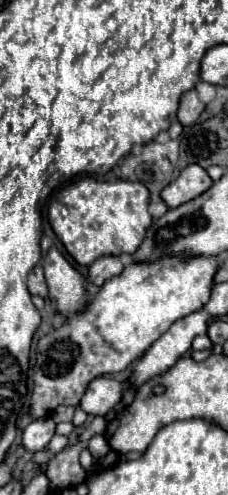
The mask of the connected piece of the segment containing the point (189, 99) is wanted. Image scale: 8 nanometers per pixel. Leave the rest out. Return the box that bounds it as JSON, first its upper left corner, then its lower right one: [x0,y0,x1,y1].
[177,89,205,125]

